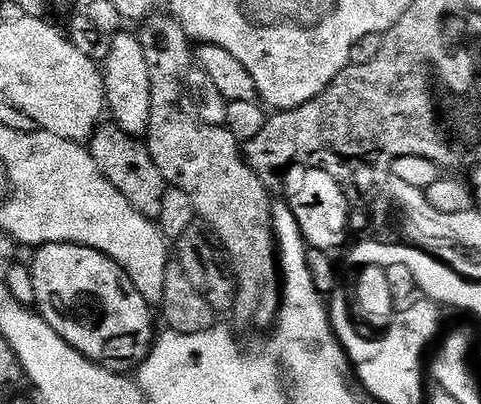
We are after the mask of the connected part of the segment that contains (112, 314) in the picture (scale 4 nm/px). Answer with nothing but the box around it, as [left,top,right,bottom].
[28,244,156,366]

